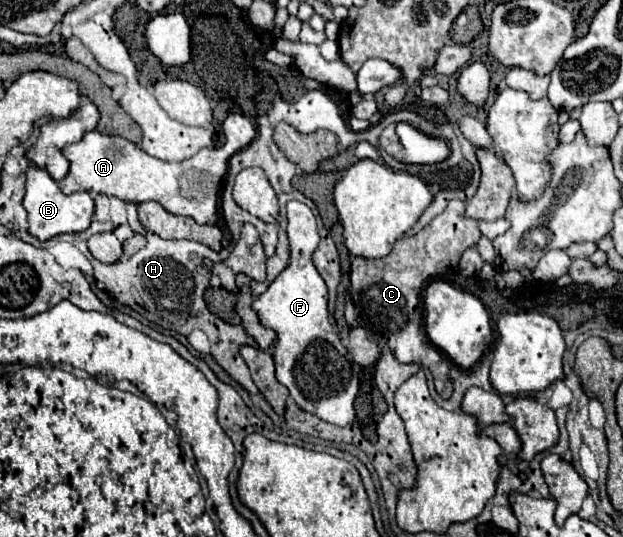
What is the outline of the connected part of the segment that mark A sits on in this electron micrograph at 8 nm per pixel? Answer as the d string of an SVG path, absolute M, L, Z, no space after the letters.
M92 130L92 132L86 132L84 138L78 144L66 146L64 154L70 160L70 172L58 184L60 184L60 190L64 194L72 194L72 192L78 192L78 190L90 190L90 192L96 192L96 194L116 196L120 200L134 202L134 204L142 204L146 200L156 200L172 214L192 216L198 224L206 224L216 214L218 188L220 188L220 182L222 182L222 164L226 160L226 166L228 166L230 156L236 154L236 152L238 150L224 150L224 146L222 148L202 148L192 158L174 164L174 162L162 162L162 160L146 154L142 148L128 142L126 138L106 136L106 134L100 134L98 130Z

